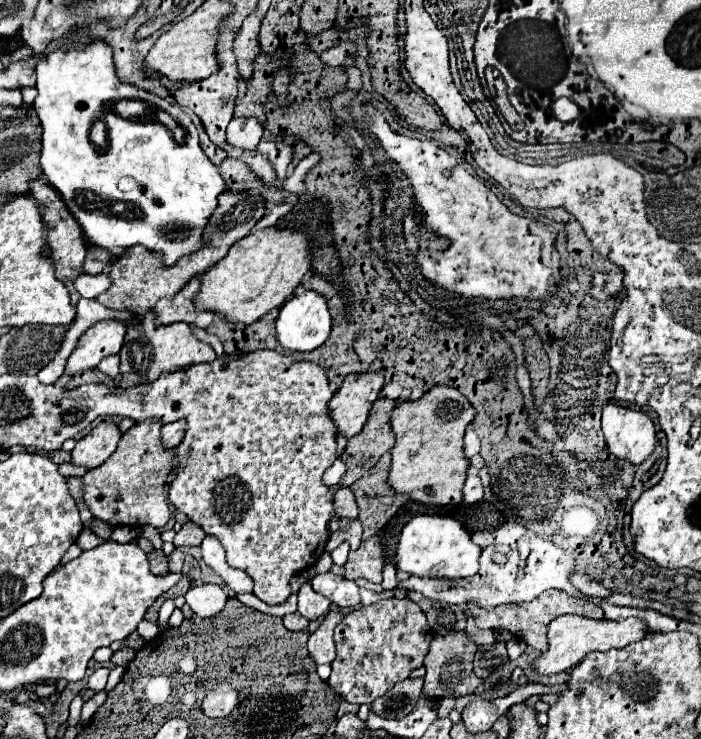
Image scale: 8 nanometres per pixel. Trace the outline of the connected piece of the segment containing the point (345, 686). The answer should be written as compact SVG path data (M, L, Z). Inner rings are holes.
M388 598L356 608L344 616L334 630L338 656L332 662L328 684L352 704L372 704L396 682L406 680L412 670L424 664L428 644L434 638L424 612L408 598Z

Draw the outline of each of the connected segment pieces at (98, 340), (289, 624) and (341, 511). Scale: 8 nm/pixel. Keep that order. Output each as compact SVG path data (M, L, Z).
M102 320L96 322L80 340L72 356L68 358L66 372L78 374L92 366L98 366L100 360L108 354L118 354L124 342L126 324L124 320Z
M298 612L284 616L284 626L286 626L288 630L306 630L308 624L310 624L310 620L306 620L304 616L300 616Z
M340 488L336 490L336 496L334 496L334 508L336 508L336 514L340 518L356 518L358 516L358 504L356 504L356 498L352 494L350 488Z

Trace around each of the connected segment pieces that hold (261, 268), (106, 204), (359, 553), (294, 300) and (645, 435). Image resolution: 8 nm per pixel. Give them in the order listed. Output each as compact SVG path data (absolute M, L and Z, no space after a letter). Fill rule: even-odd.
M256 230L236 242L220 262L206 270L194 304L200 310L224 314L230 322L252 324L272 308L280 308L294 294L296 286L310 270L310 254L310 236L304 230Z
M74 38L68 46L46 54L38 66L38 96L34 100L36 114L42 122L42 168L50 186L58 190L68 210L80 222L88 242L112 248L132 248L136 244L162 254L166 266L174 266L180 256L204 248L204 228L218 206L218 196L224 192L224 178L210 162L198 142L198 130L190 116L176 104L150 94L138 86L126 84L118 78L112 46L98 38ZM120 100L140 100L146 104L142 120L122 118L112 110ZM96 120L106 124L108 146L98 150L90 140L90 128Z
M384 530L364 540L358 550L350 550L348 562L344 564L344 578L358 580L366 578L370 582L382 582L384 568Z
M306 290L300 296L292 296L280 308L280 316L276 318L278 342L286 350L300 350L300 352L316 350L330 336L330 328L332 328L332 316L330 316L330 310L328 310L328 302L326 302L326 298L322 294L318 294L314 290Z
M618 402L604 406L602 432L608 442L608 450L632 464L646 460L656 446L656 430L652 418L638 410Z

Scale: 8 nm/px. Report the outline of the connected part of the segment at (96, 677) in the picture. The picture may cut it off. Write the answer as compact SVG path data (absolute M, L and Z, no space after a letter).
M104 666L96 668L96 670L90 674L90 678L88 678L88 688L90 688L92 692L100 692L100 690L104 690L106 680L108 680L108 674L110 674L108 668L104 668Z

